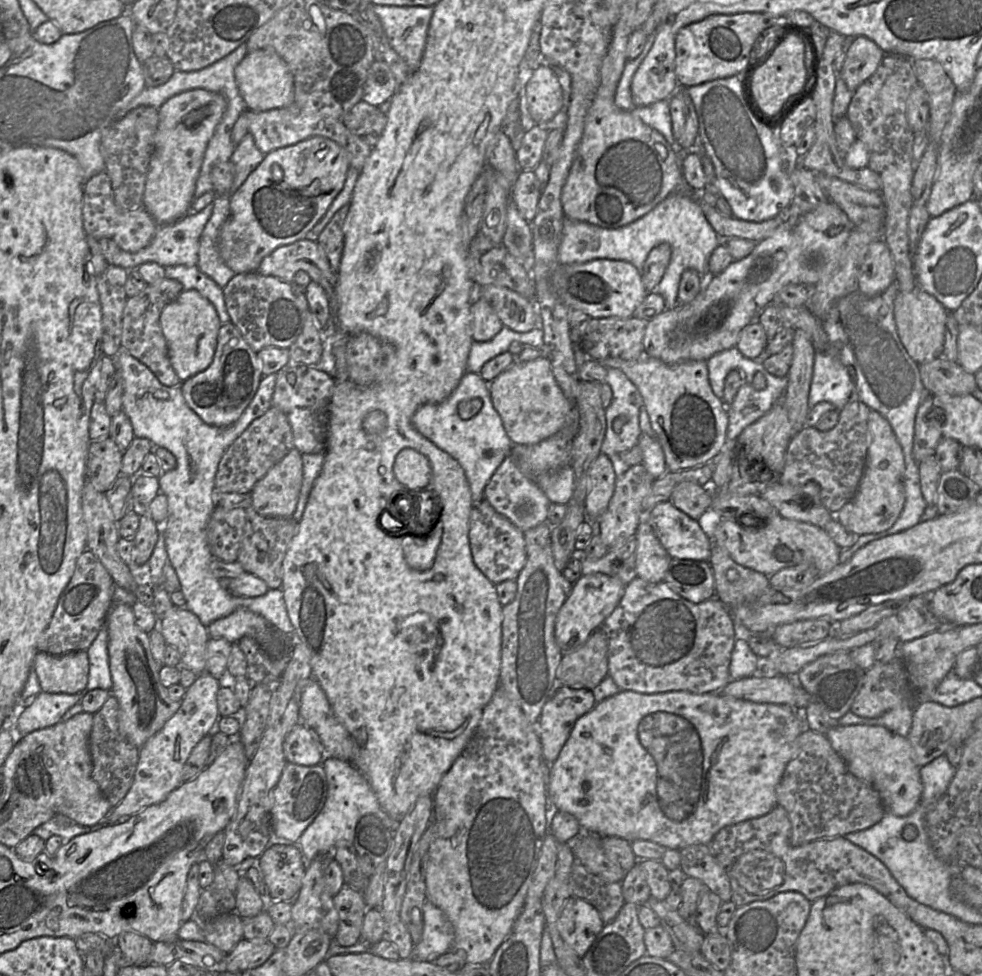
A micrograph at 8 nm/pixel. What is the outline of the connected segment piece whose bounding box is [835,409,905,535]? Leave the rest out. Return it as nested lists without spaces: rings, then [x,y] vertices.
[[[871,409],[865,469],[855,495],[835,514],[837,520],[857,535],[876,534],[889,529],[900,516],[905,504],[904,472],[902,448],[889,422],[879,412]]]

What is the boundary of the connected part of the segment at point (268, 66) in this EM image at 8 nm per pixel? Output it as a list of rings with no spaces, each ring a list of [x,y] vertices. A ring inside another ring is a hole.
[[[272,49],[248,53],[236,66],[234,77],[246,110],[264,112],[284,108],[294,100],[292,73],[284,60]]]

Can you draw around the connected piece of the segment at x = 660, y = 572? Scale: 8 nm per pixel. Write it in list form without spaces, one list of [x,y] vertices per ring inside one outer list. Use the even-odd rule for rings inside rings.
[[[647,519],[640,523],[635,538],[637,576],[651,583],[664,581],[672,557],[660,543]]]

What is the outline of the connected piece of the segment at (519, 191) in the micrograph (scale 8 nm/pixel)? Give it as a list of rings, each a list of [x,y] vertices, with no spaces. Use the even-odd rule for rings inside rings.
[[[533,170],[520,171],[512,189],[512,202],[521,216],[529,222],[534,219],[541,195],[539,181]]]

